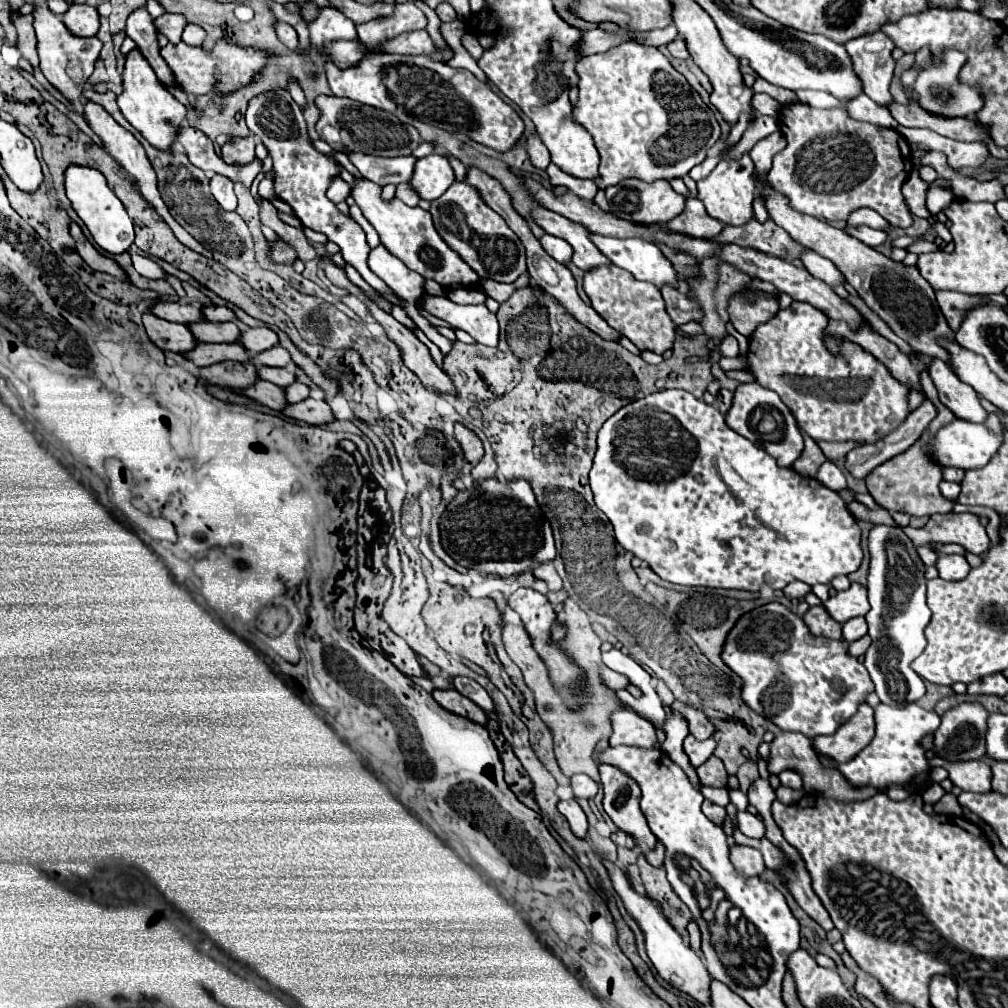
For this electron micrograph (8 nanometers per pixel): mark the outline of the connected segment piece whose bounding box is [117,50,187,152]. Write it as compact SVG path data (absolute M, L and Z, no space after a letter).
M133 50L127 56L127 64L125 64L125 84L123 84L123 92L117 96L119 102L119 110L121 114L127 118L127 122L139 130L139 134L159 152L171 152L171 146L177 140L177 132L183 126L183 118L187 114L187 110L183 110L183 104L179 100L175 100L169 90L157 80L155 72L151 70L149 62L145 62L145 58L141 56L139 50Z

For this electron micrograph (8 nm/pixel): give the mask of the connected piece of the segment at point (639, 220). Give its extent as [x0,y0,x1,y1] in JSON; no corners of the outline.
[605,180,685,226]

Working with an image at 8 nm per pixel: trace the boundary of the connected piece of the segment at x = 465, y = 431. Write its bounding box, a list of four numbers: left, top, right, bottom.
[453,424,483,476]

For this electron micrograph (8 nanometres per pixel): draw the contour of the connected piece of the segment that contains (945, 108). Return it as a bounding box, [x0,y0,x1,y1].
[909,48,985,118]

